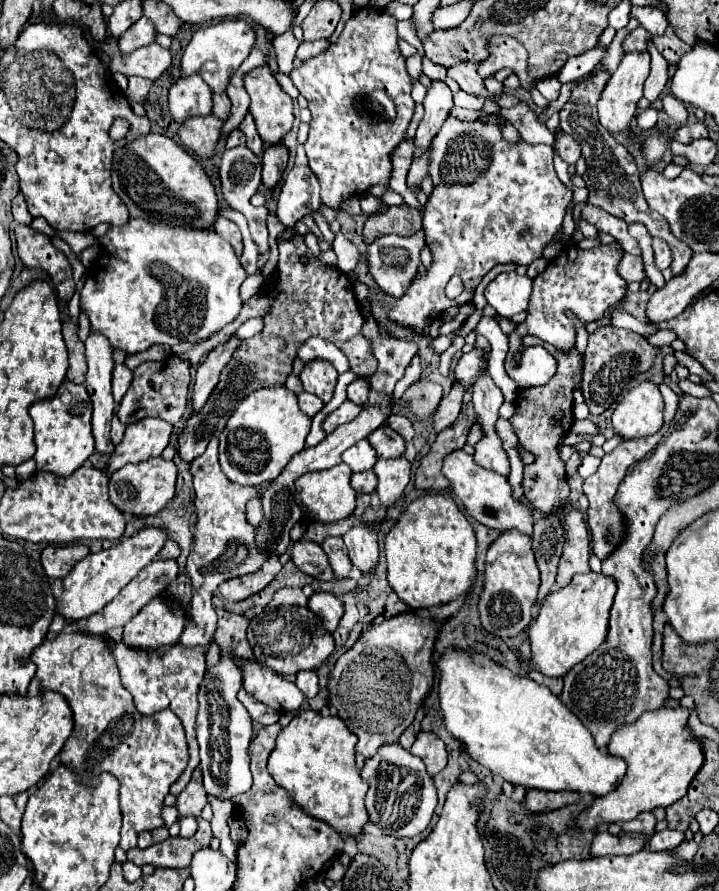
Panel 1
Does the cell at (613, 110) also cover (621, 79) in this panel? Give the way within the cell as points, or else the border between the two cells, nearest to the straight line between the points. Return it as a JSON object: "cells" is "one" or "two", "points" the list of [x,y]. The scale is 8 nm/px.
{"cells":"one","points":[[624,95]]}

